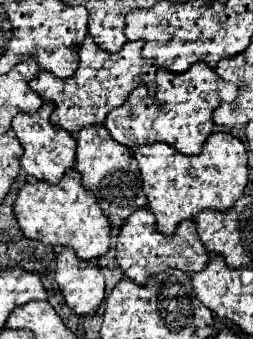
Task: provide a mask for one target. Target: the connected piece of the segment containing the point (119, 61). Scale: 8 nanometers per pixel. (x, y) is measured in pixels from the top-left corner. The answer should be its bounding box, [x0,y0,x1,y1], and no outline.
[30,33,156,131]

